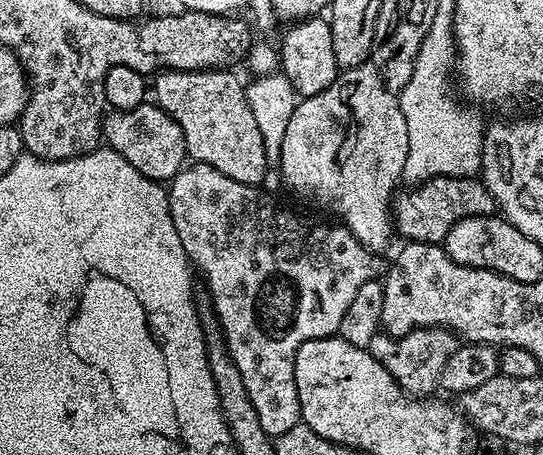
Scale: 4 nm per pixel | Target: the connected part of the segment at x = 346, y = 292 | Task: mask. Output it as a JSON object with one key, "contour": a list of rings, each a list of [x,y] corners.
{"contour":[[[192,163],[190,166],[183,167],[176,174],[175,179],[170,181],[169,203],[173,226],[177,230],[177,238],[181,238],[181,246],[185,250],[188,261],[198,271],[200,268],[204,278],[207,279],[207,288],[211,291],[209,300],[213,305],[215,316],[219,319],[223,338],[227,341],[227,353],[233,358],[237,370],[241,370],[241,378],[245,382],[249,402],[253,402],[253,410],[257,410],[257,418],[261,418],[261,430],[265,430],[265,434],[269,434],[272,438],[277,438],[281,434],[285,434],[285,430],[293,430],[293,426],[297,426],[301,422],[297,382],[295,381],[297,350],[301,350],[301,346],[310,340],[323,340],[326,336],[336,335],[341,326],[341,318],[345,318],[345,310],[349,310],[349,302],[353,302],[357,290],[361,290],[361,286],[365,286],[365,282],[376,279],[384,271],[385,264],[382,264],[379,261],[380,257],[367,249],[348,228],[343,227],[342,223],[314,224],[313,221],[306,220],[305,217],[298,216],[295,212],[286,212],[285,209],[278,208],[265,193],[259,191],[263,190],[237,182],[233,178],[221,174],[221,170],[213,170],[211,166]]]}

